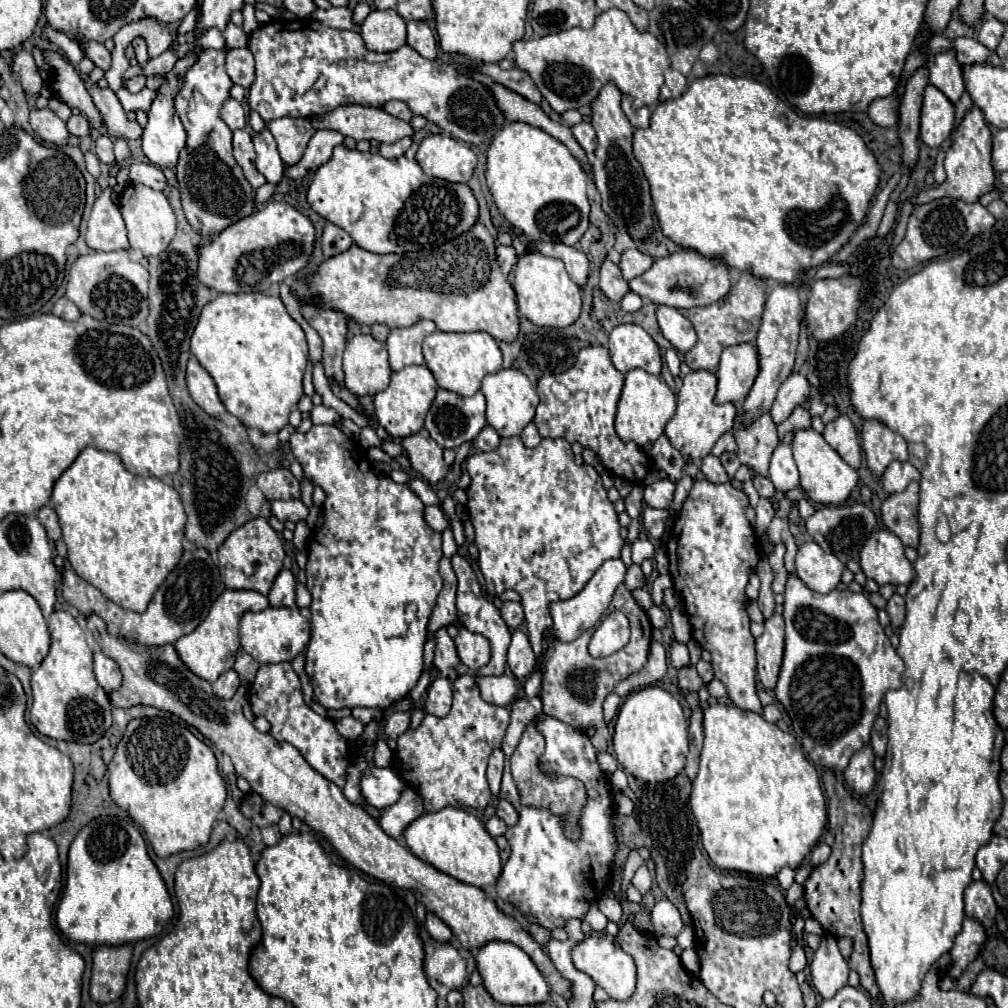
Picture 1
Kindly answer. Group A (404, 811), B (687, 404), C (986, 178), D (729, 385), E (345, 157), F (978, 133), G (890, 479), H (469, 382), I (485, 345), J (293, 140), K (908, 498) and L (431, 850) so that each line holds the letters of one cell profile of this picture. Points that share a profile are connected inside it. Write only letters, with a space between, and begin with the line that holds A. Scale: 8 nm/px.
A
B
C F
D
E
G
H I
J
K
L

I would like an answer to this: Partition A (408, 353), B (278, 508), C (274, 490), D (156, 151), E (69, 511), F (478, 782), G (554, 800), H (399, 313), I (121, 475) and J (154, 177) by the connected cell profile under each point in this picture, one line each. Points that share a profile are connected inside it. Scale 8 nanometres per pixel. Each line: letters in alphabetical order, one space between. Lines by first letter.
A
B
C
D
E I
F
G
H
J

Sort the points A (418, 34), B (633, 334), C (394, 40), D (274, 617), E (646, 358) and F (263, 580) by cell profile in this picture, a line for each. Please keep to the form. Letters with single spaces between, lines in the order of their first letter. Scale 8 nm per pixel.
A
B E
C
D
F

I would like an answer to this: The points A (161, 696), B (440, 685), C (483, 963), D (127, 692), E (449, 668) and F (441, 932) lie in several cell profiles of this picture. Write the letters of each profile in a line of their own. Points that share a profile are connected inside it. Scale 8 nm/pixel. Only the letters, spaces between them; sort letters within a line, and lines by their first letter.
A D
B
C
E
F

